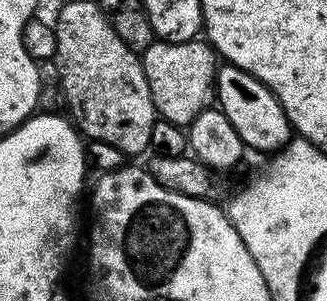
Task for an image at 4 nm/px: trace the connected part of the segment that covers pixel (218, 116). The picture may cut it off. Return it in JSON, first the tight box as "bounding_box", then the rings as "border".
{"bounding_box":[142,38,246,170],"border":[[[200,38],[179,42],[152,42],[143,49],[142,63],[157,113],[168,123],[177,126],[185,126],[193,119],[192,125],[186,128],[187,147],[205,168],[217,170],[216,168],[234,167],[246,155],[246,149],[224,112],[200,112],[207,106],[208,100],[210,104],[214,96],[214,77],[218,64],[217,61],[212,61],[212,56],[214,57],[213,49]]]}

